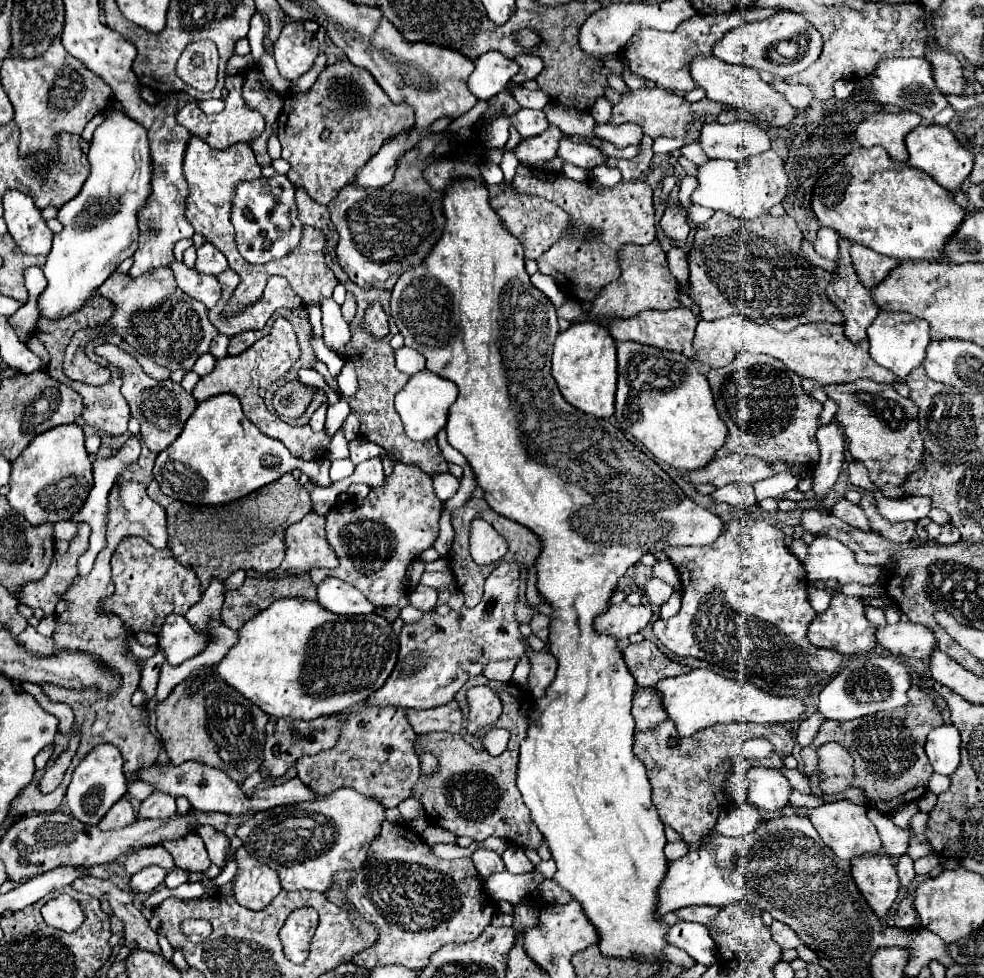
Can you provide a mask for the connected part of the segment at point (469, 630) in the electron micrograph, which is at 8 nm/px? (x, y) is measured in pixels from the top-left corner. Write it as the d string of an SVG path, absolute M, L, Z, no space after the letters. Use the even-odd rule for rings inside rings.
M500 562L492 574L486 578L484 584L484 596L478 606L474 608L458 608L452 610L448 616L440 616L438 612L428 612L424 614L418 622L404 624L400 632L400 654L394 672L390 678L384 682L380 690L376 690L372 696L368 696L360 706L370 704L370 706L402 706L402 708L416 708L416 710L426 710L434 706L448 704L454 700L454 694L466 684L470 676L478 676L490 660L504 660L504 658L522 658L526 656L526 644L524 636L518 630L518 622L514 618L514 606L518 600L518 564L508 564Z

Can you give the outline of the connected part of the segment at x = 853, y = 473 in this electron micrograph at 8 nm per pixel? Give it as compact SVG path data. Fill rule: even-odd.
M856 460L848 464L848 480L850 480L852 486L862 488L862 490L870 490L870 492L878 490L878 486L870 480L870 476L866 472L866 466L864 464L858 464Z

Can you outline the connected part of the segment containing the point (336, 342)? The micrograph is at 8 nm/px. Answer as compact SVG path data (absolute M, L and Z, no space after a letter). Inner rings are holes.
M326 298L320 302L320 310L322 310L322 332L324 332L324 342L328 344L328 348L332 348L338 355L342 354L350 339L350 328L346 324L346 320L342 318L340 306L332 300Z

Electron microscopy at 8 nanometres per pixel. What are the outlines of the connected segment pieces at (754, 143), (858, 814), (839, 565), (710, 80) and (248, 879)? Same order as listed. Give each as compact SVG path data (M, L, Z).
M736 120L730 124L708 122L702 128L700 146L708 158L742 162L748 156L762 154L770 148L766 130L750 120Z
M836 800L836 802L824 802L818 808L800 808L800 810L804 816L810 818L810 822L818 830L820 838L824 840L824 844L830 846L838 858L852 860L856 856L882 852L882 840L878 836L876 826L870 822L870 818L866 814L866 806L854 804L850 800Z
M822 535L816 536L808 546L803 567L808 573L809 582L834 580L838 584L882 584L882 580L886 580L886 572L882 572L882 568L860 566L854 560L850 548L846 548L838 540Z
M710 54L710 56L698 56L694 60L692 78L696 80L696 84L700 88L706 90L706 98L722 102L728 108L738 108L740 112L750 114L754 118L760 118L760 122L768 122L774 128L790 124L798 114L798 110L794 106L790 106L782 94L778 94L774 88L770 88L760 78L758 70L754 70L754 68L732 66L732 64L726 64Z
M244 846L236 850L238 872L232 878L234 900L250 910L262 910L280 892L278 874L250 856Z

